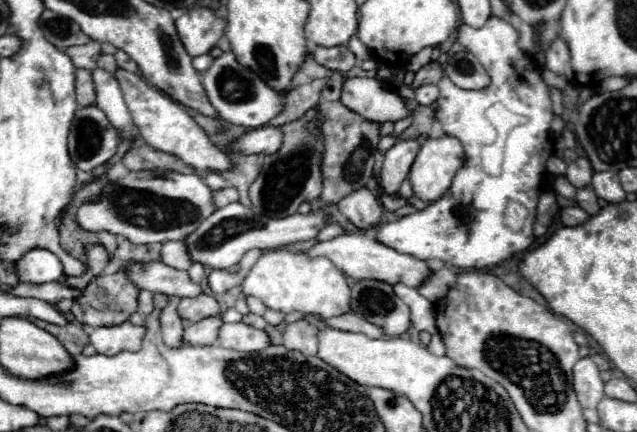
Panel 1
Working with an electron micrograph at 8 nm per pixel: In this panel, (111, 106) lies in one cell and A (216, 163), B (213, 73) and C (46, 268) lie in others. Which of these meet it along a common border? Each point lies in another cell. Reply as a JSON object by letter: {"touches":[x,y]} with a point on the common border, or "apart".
{"A":{"touches":[126,105]},"B":"apart","C":"apart"}

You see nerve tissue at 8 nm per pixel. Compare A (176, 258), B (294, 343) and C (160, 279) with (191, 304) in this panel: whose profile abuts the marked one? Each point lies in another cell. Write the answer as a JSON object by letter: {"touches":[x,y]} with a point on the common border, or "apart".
{"A":"apart","B":"apart","C":{"touches":[192,297]}}

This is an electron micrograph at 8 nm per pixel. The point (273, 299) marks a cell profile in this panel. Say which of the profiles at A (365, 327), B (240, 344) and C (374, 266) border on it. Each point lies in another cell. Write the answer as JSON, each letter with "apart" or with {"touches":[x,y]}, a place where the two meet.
{"A":{"touches":[335,316]},"B":"apart","C":{"touches":[331,261]}}

